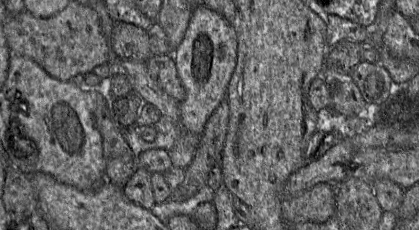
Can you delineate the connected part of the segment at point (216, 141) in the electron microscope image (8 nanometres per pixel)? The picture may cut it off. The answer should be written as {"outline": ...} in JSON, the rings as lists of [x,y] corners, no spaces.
{"outline":[[[225,98],[207,120],[195,156],[185,168],[183,182],[172,190],[171,200],[186,201],[207,185],[210,171],[221,164],[228,122],[229,105]]]}

